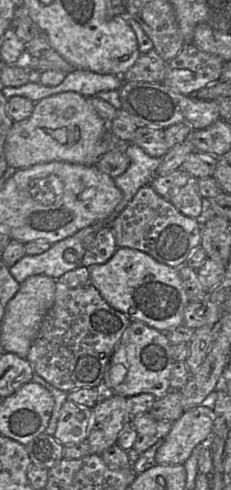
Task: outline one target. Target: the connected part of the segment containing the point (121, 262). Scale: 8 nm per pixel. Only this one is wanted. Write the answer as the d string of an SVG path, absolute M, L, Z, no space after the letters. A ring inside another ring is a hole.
M118 247L106 263L87 268L101 297L131 322L140 321L161 332L183 325L183 313L189 300L176 268L156 261L147 253L126 247Z

